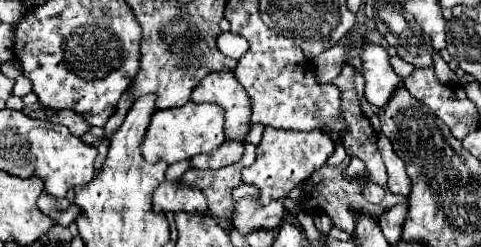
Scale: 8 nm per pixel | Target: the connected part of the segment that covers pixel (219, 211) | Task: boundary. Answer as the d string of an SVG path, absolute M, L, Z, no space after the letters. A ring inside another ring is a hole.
M245 144L245 154L239 162L229 164L229 168L219 170L187 170L181 180L187 184L195 184L207 196L209 214L217 220L229 220L231 204L233 204L233 190L241 184L241 170L255 160L255 146Z

